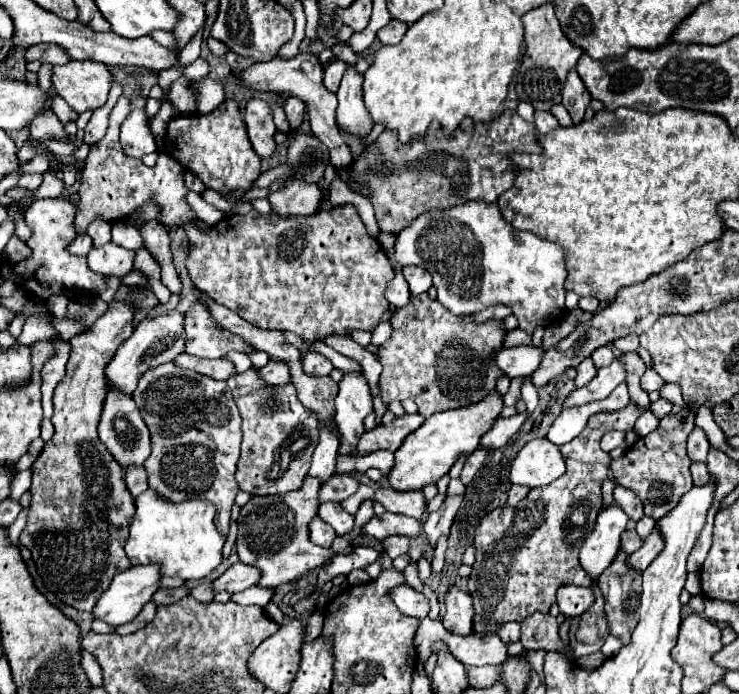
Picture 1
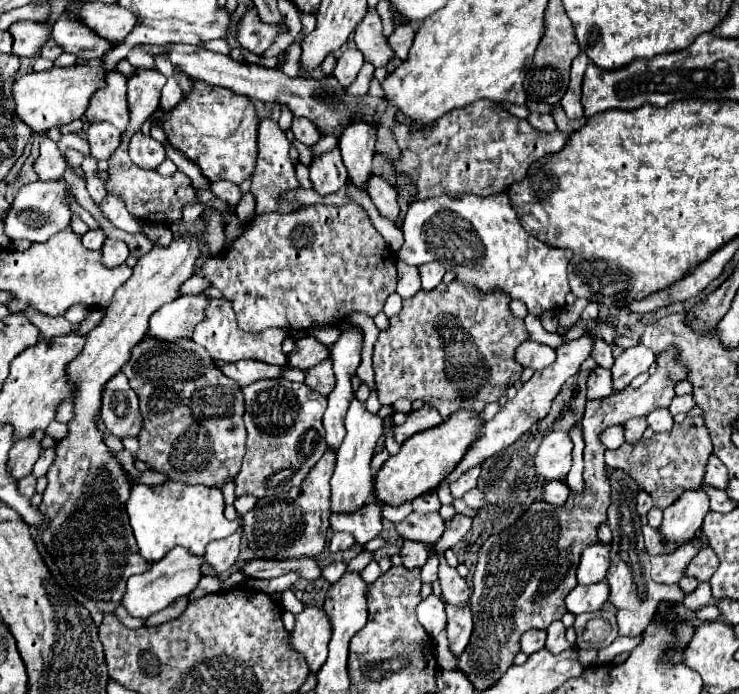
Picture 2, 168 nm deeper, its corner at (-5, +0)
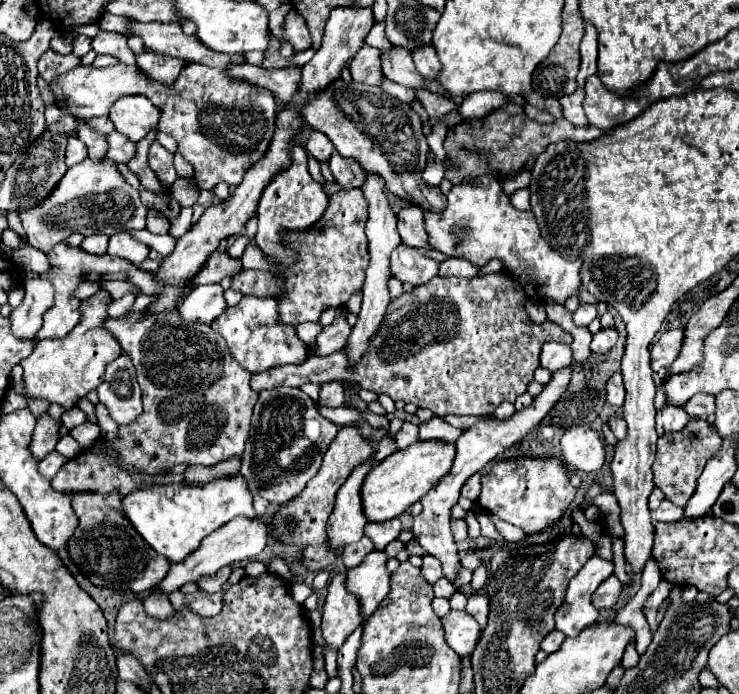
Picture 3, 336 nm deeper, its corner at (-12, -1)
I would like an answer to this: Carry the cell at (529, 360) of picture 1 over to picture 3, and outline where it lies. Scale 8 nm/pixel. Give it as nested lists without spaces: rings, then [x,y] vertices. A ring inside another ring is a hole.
[[[546,342],[542,346],[542,352],[540,352],[540,366],[550,370],[550,372],[556,372],[564,366],[570,366],[572,364],[572,350],[570,346],[566,344],[558,344],[558,342]]]

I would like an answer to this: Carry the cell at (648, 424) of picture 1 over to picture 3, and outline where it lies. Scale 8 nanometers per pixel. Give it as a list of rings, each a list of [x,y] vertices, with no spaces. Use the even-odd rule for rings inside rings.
[[[666,406],[660,414],[662,414],[662,426],[666,432],[682,430],[688,422],[688,414],[680,406]]]

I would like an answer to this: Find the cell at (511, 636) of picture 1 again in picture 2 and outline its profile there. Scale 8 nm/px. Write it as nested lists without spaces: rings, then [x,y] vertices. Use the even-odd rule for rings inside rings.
[[[531,629],[521,637],[521,651],[527,655],[537,653],[539,649],[545,647],[545,639],[547,639],[547,631],[539,631],[539,629]]]

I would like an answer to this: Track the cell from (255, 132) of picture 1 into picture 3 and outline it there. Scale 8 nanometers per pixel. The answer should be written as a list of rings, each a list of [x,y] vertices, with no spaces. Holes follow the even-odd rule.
[[[292,140],[290,142],[290,166],[280,170],[270,184],[262,190],[262,198],[258,204],[258,232],[256,232],[256,244],[260,246],[260,250],[264,250],[270,256],[276,256],[278,262],[282,264],[294,264],[296,256],[292,256],[292,252],[284,250],[280,246],[280,230],[306,230],[310,228],[322,214],[324,208],[328,206],[328,196],[324,194],[322,186],[308,174],[308,166],[306,166],[306,152],[302,150],[302,146]]]

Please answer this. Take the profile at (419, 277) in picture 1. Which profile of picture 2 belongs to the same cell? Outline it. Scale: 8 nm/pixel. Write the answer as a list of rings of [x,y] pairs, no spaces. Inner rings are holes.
[[[425,263],[419,267],[419,271],[421,271],[423,289],[427,289],[427,291],[437,287],[445,275],[445,267],[441,263]]]

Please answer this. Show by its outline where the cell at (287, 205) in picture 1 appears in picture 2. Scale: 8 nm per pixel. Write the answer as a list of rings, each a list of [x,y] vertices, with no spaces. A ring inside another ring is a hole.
[[[331,149],[327,153],[321,153],[313,159],[311,167],[311,181],[313,189],[321,195],[335,193],[347,183],[347,169],[341,161],[341,153],[337,149]]]

